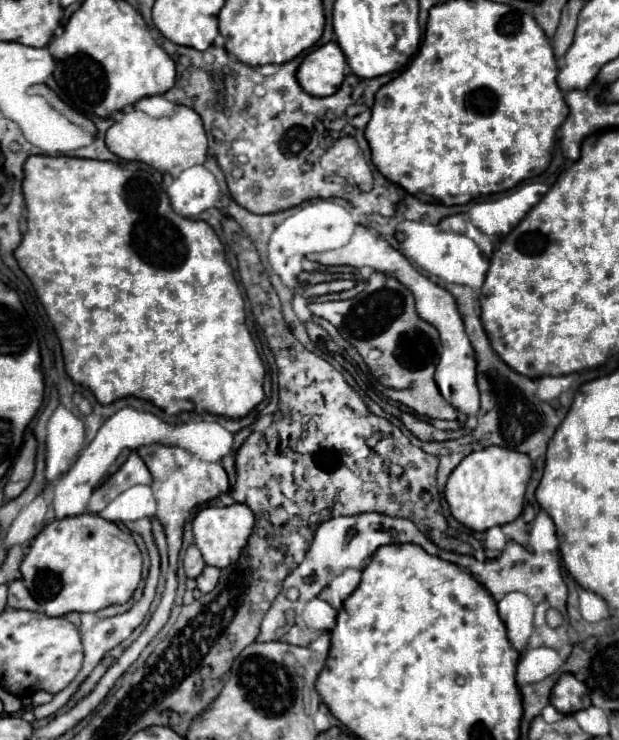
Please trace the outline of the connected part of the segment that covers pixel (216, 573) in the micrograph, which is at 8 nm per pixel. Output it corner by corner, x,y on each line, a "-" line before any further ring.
206,566
206,568
202,570
202,574
200,574
200,578
196,578
196,582
198,582
198,590
204,592
204,594
206,594
206,592
212,592
212,590
216,588
218,580
220,580
220,568

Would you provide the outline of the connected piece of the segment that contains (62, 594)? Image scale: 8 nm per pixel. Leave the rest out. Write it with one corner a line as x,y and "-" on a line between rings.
80,514
50,522
30,546
30,552
20,564
24,584
32,598
40,604
40,610
50,618
60,618
70,612
98,612
114,604
126,604
142,578
142,556
130,534
122,532
114,522
100,518
98,514

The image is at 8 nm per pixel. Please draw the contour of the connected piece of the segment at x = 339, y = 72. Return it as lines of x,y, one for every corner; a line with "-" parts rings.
336,42
310,52
298,68
300,86
312,96
332,96
344,82
346,56

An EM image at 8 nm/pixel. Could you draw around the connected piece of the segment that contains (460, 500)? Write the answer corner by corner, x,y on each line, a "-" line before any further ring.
488,446
468,454
450,474
444,498
452,516
474,532
484,532
492,526
504,526
516,520
524,508
524,492
532,474
532,460
516,450

